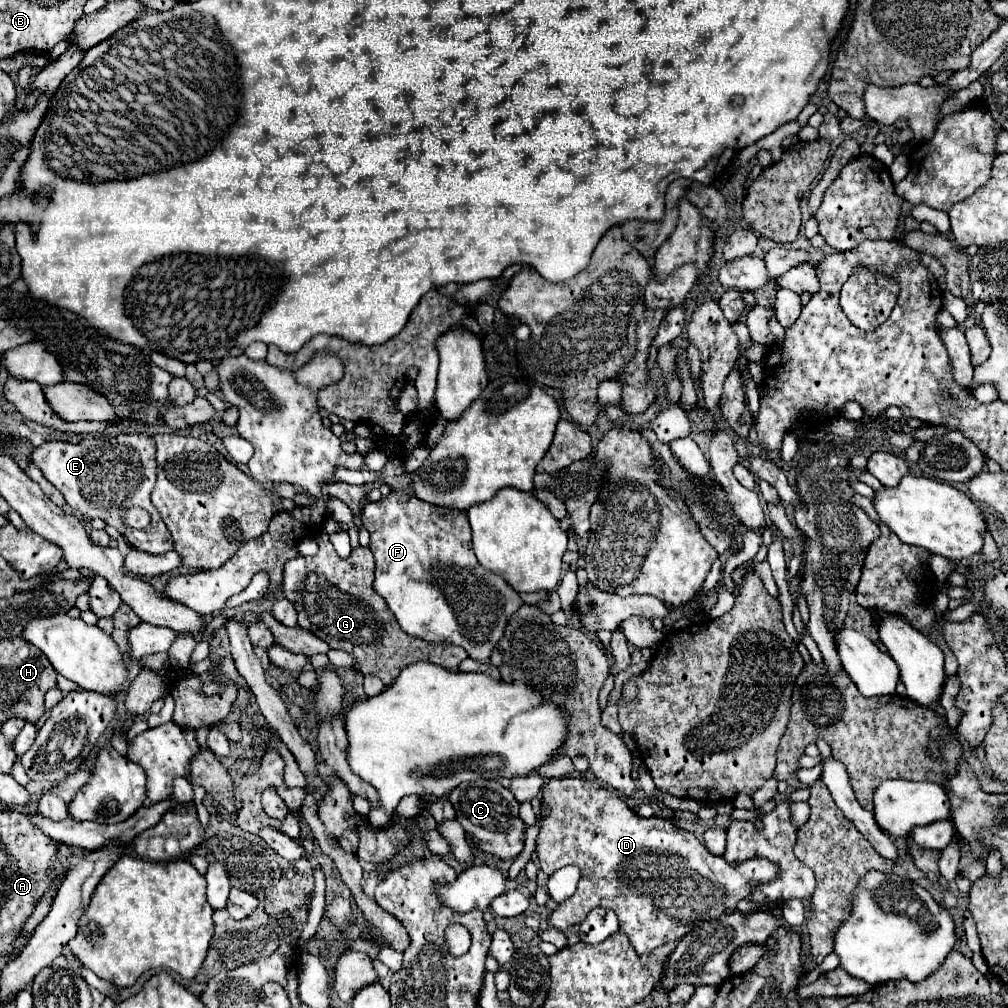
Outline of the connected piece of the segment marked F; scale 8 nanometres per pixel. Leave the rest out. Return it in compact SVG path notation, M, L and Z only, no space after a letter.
M391 492L379 502L365 504L361 522L371 534L369 548L375 556L375 590L385 598L399 626L407 634L419 636L427 642L457 644L465 648L473 660L487 662L493 646L503 636L507 618L517 612L521 602L505 578L485 570L475 558L467 514L425 504L423 500L405 496L403 492Z

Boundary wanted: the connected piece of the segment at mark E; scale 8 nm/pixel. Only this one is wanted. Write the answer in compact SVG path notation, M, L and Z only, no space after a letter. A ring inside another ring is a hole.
M131 432L117 436L87 436L79 444L43 442L33 450L31 462L43 472L43 478L65 496L69 508L81 512L85 518L105 520L105 524L117 528L125 536L131 548L147 554L165 554L173 550L173 538L149 498L157 476L155 442L151 436ZM131 506L141 506L151 514L151 524L147 528L133 530L121 522L123 510Z

